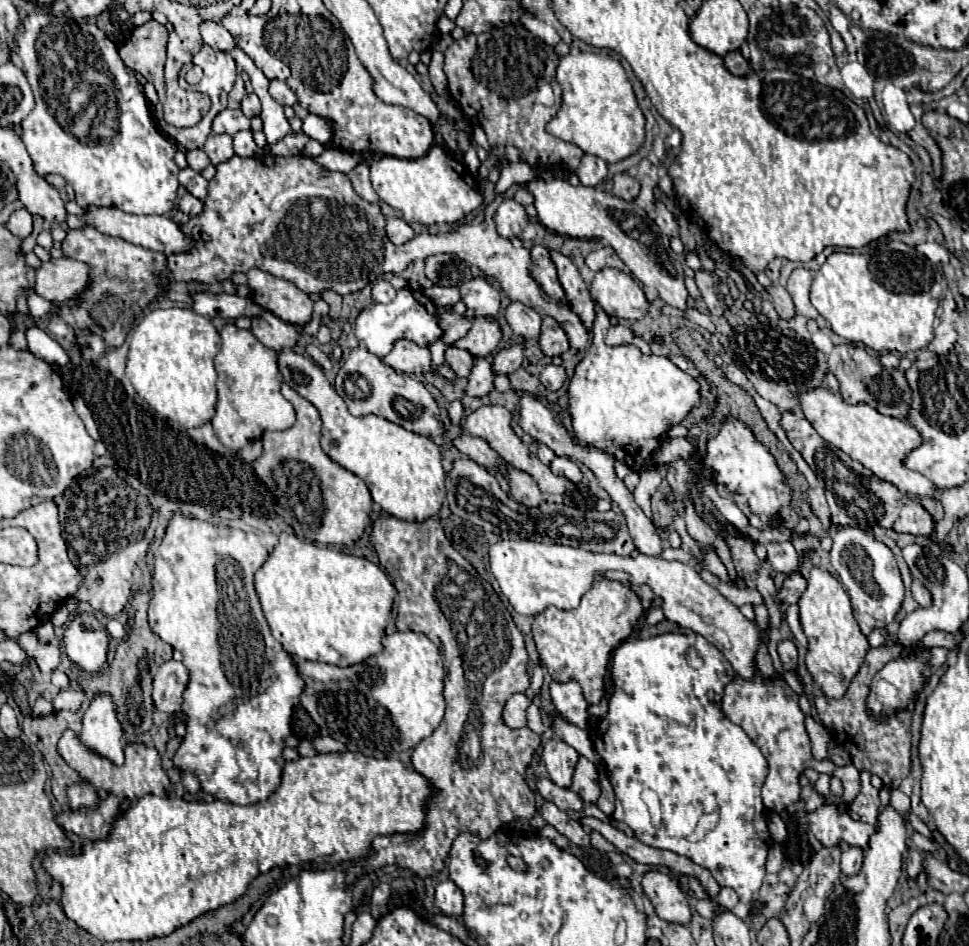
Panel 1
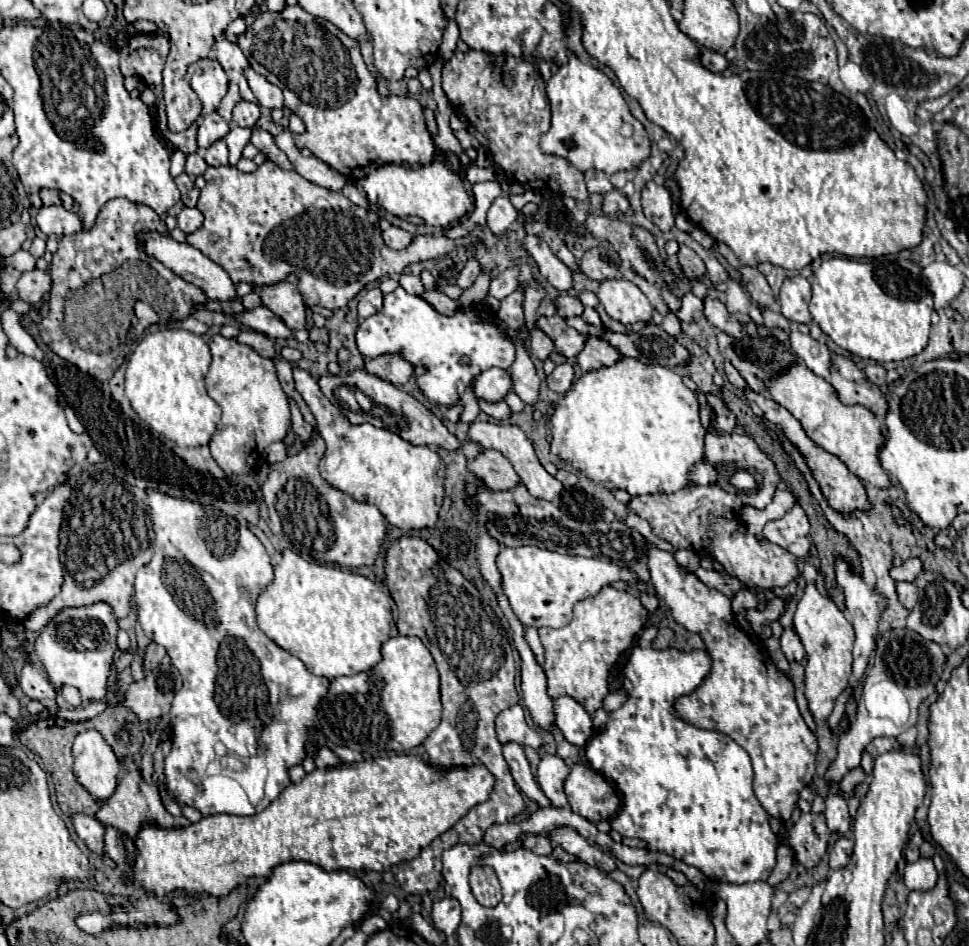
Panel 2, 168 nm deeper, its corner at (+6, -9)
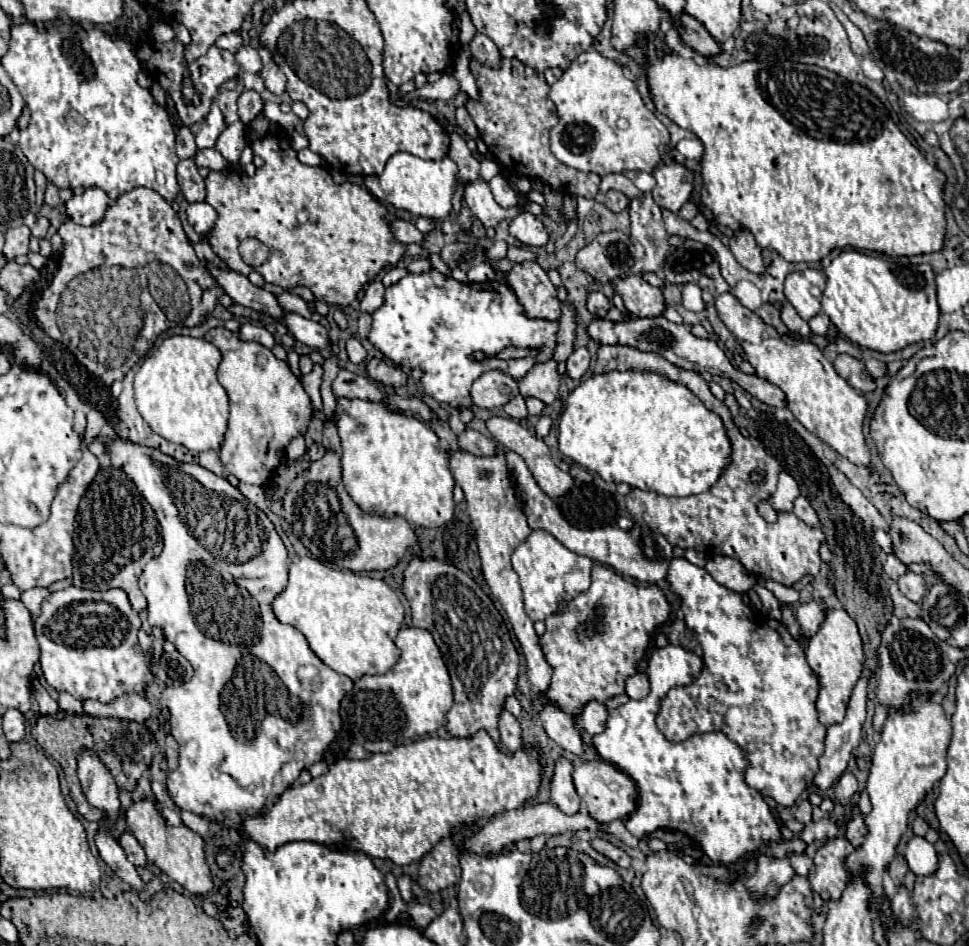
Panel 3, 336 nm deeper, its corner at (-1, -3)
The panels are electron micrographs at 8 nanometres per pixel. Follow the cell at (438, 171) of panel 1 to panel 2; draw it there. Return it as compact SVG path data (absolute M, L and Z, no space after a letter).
M434 161L426 167L408 167L408 165L384 165L360 179L362 189L368 199L380 205L384 211L396 217L418 215L430 227L448 227L466 213L472 211L472 197L462 185L458 173L450 171L444 163Z

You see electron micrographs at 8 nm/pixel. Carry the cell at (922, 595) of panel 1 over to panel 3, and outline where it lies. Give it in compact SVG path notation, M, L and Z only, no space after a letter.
M909 571L909 573L905 573L905 575L899 577L897 585L899 585L901 593L907 599L911 599L915 603L921 603L923 595L925 595L925 579L923 579L923 575L917 575L917 573Z

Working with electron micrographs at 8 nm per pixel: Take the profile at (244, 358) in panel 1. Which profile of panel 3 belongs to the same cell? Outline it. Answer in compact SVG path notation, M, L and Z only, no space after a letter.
M225 327L209 329L205 339L223 355L217 379L231 399L229 433L225 433L219 451L221 461L241 483L265 485L285 457L287 445L303 435L303 405L311 405L311 399L287 361L279 361L271 349L259 343L241 341L237 333L227 331Z

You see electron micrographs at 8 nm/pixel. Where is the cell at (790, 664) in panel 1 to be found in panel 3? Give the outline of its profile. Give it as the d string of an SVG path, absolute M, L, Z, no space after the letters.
M809 601L809 603L803 603L799 605L797 609L797 621L801 623L801 635L803 637L813 637L823 619L825 619L825 611L827 611L827 605L823 601Z

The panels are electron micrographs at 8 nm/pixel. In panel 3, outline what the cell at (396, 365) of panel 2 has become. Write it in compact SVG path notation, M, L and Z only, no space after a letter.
M371 359L365 369L367 369L367 375L369 375L373 381L377 381L377 383L391 385L391 387L395 387L395 389L405 387L407 375L405 375L401 369L397 369L395 365L383 361L383 359Z

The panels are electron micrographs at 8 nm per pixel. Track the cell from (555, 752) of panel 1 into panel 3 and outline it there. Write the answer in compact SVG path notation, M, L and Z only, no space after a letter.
M561 757L555 763L555 773L551 779L551 803L557 805L567 815L575 815L579 811L579 795L575 791L571 773L573 773L571 761Z

